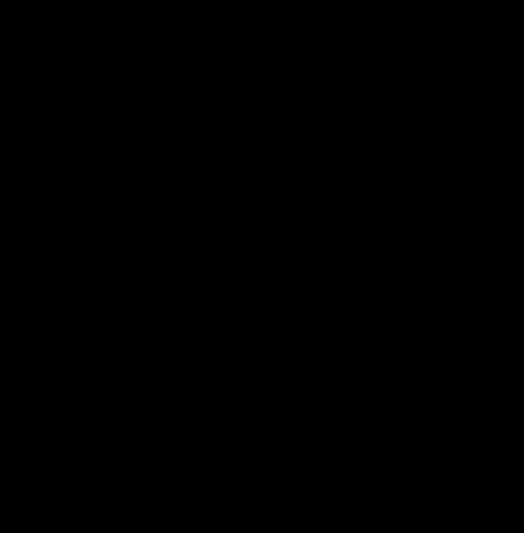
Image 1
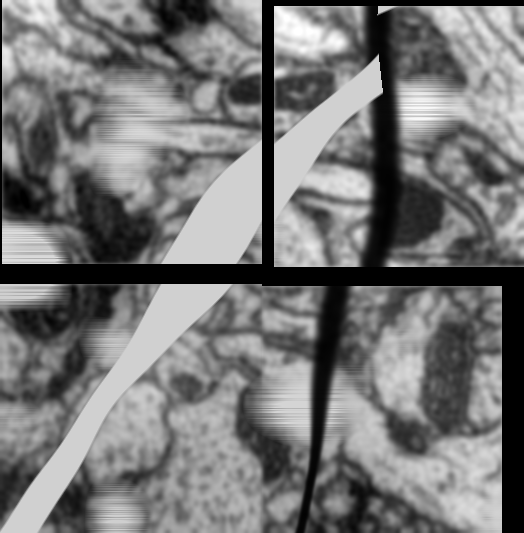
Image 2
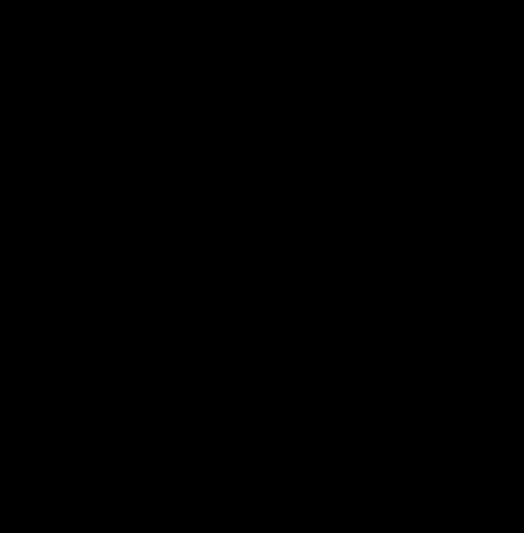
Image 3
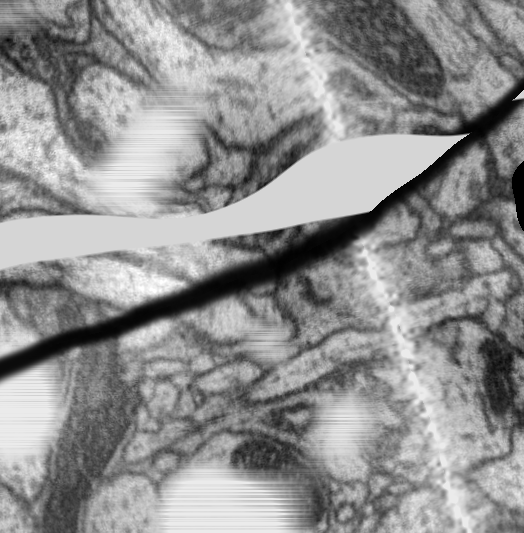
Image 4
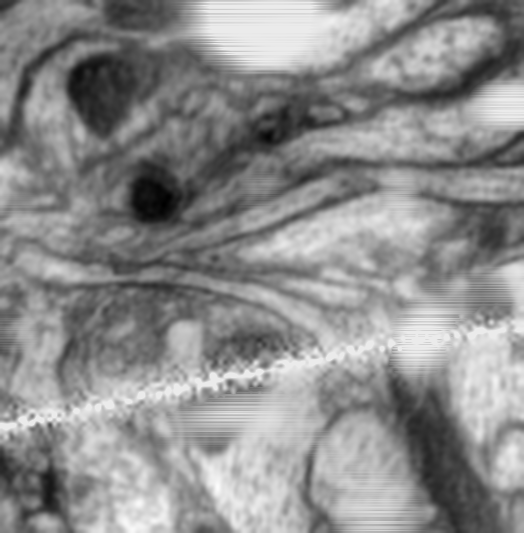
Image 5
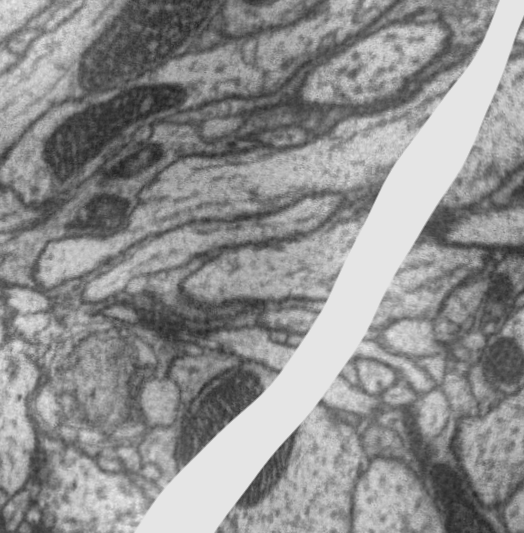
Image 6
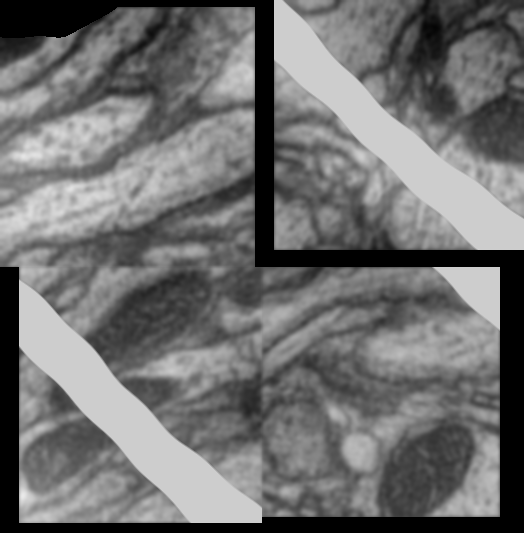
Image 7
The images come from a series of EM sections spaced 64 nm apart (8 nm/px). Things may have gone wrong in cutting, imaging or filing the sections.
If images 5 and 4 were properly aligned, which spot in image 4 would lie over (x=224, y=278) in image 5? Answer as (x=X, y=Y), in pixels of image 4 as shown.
(x=289, y=369)

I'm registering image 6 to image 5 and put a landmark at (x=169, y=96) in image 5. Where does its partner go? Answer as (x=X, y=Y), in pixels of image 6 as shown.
(x=117, y=139)

